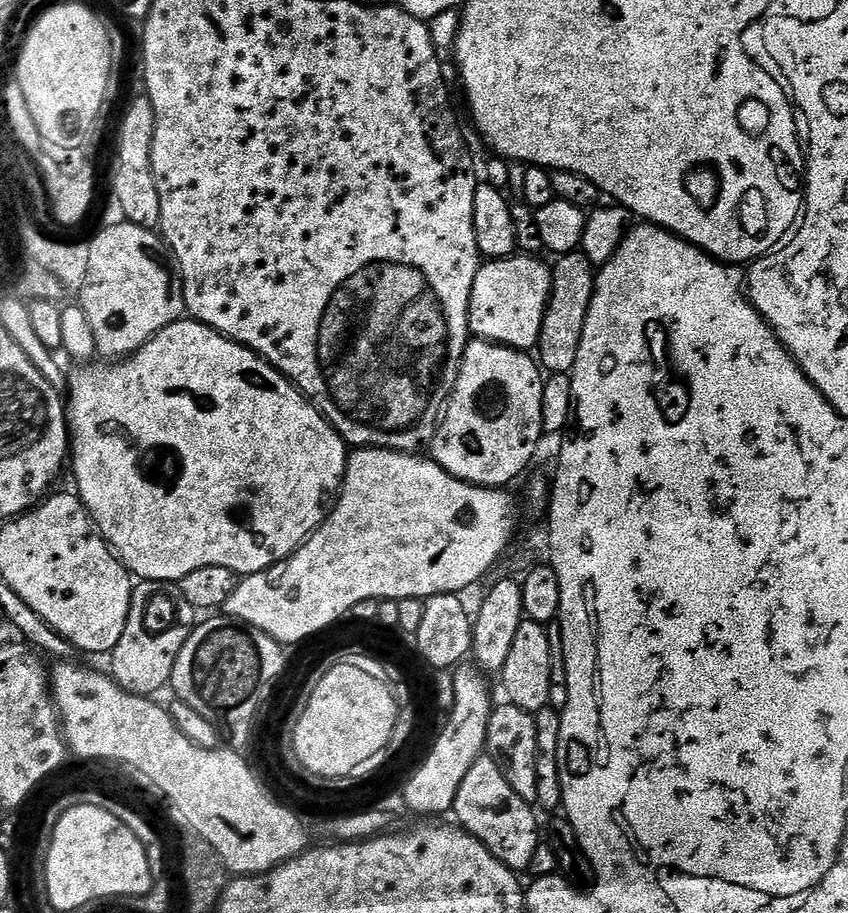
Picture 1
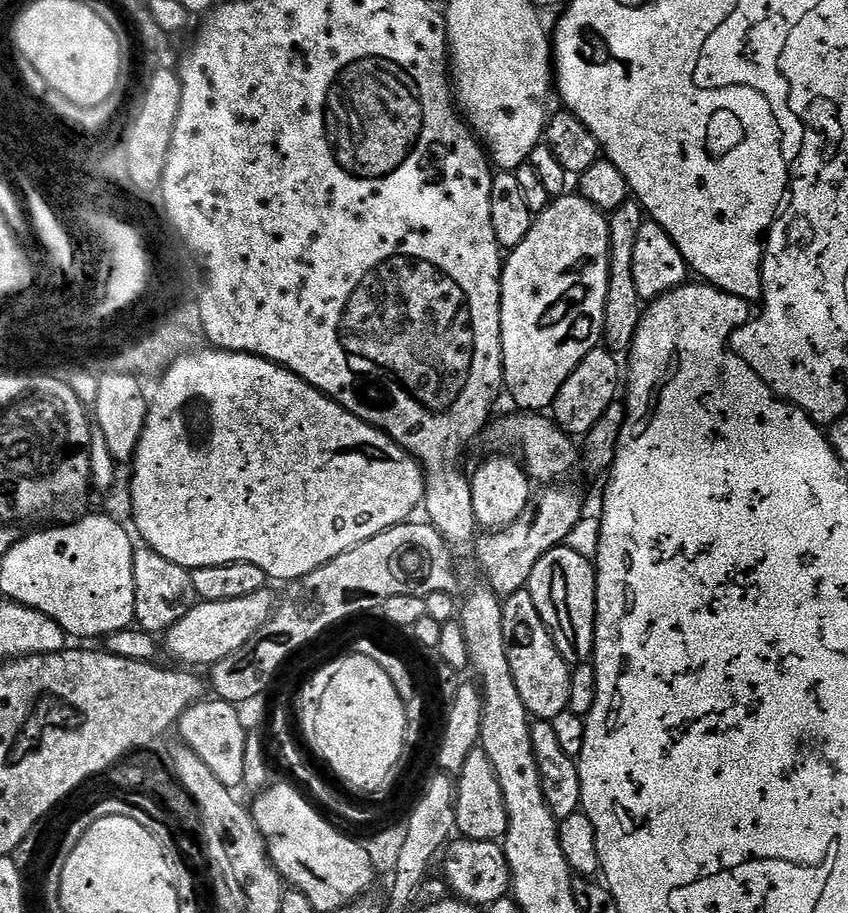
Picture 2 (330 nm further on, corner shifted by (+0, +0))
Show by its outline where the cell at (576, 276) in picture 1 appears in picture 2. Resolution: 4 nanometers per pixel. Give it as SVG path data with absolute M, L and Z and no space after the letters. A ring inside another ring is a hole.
M635 198L622 202L608 216L610 250L608 251L608 285L606 286L606 314L604 315L603 343L613 354L627 353L634 342L634 334L640 325L642 301L634 282L634 242L638 242L638 230L646 223L646 213Z

